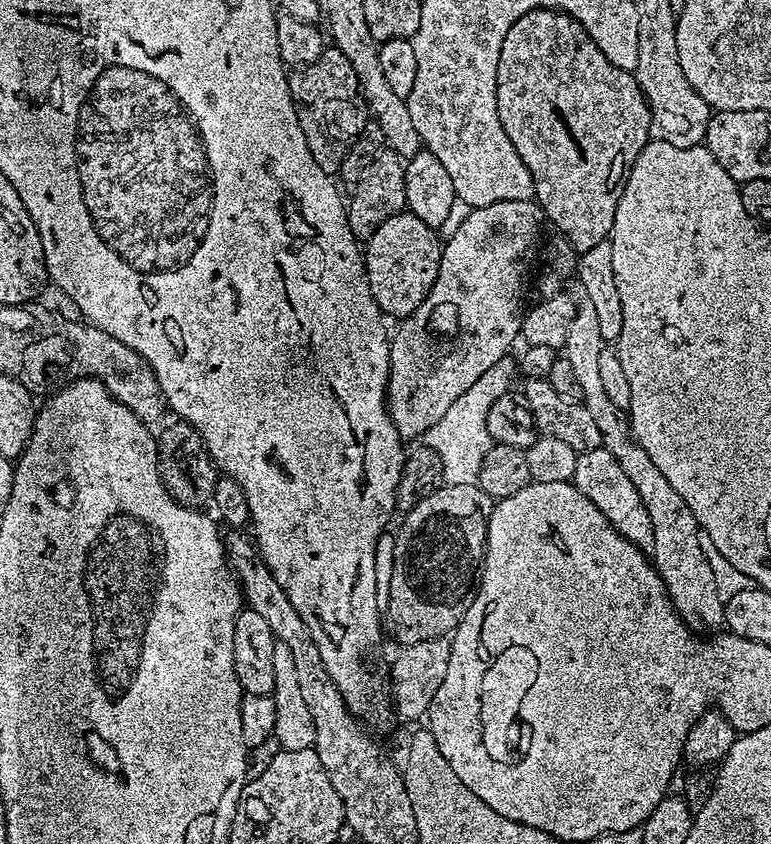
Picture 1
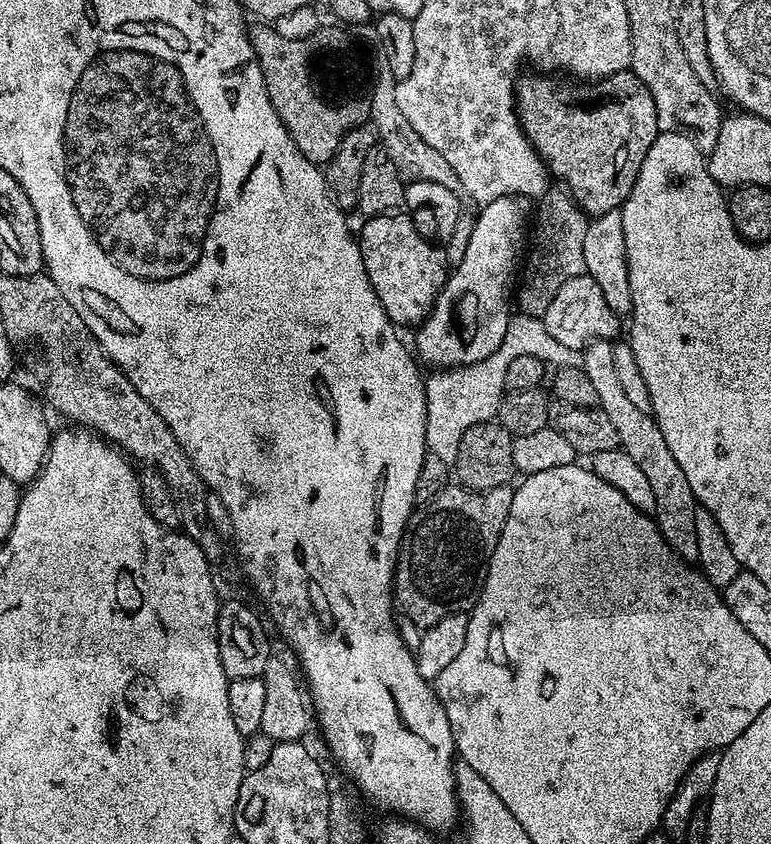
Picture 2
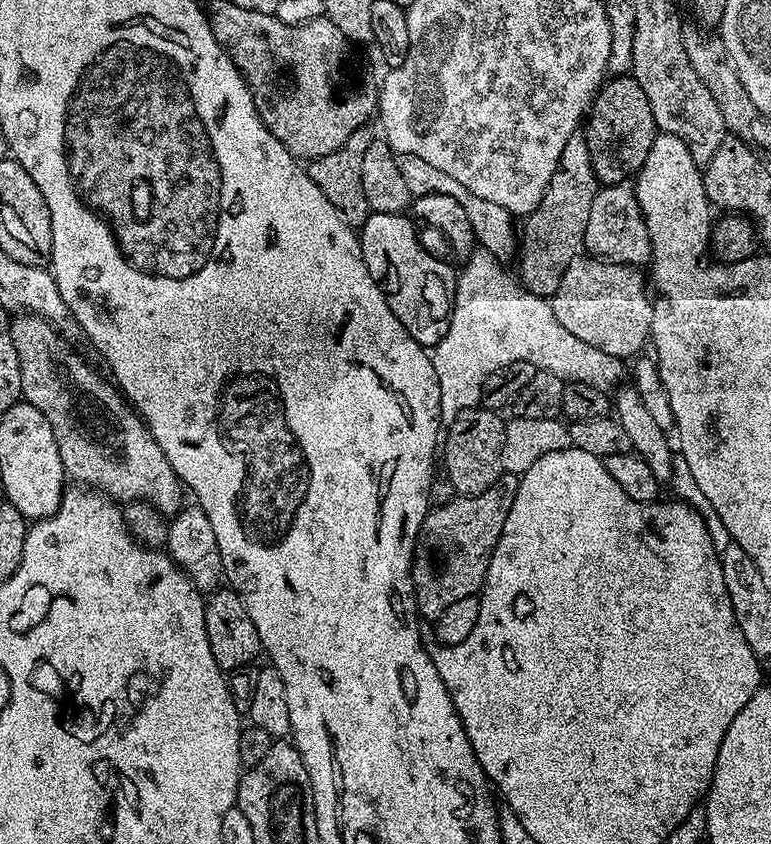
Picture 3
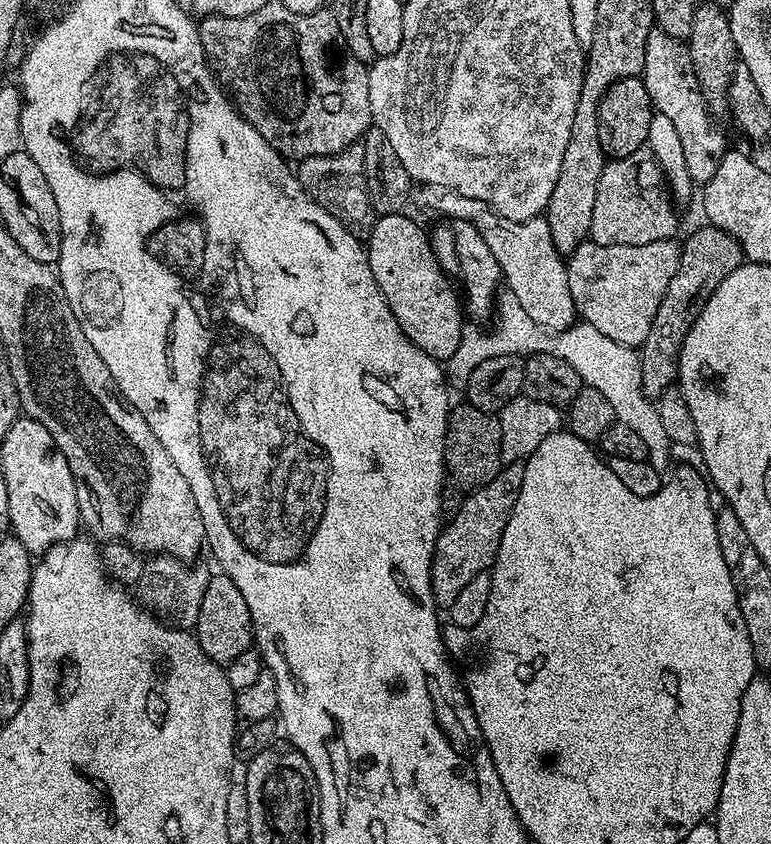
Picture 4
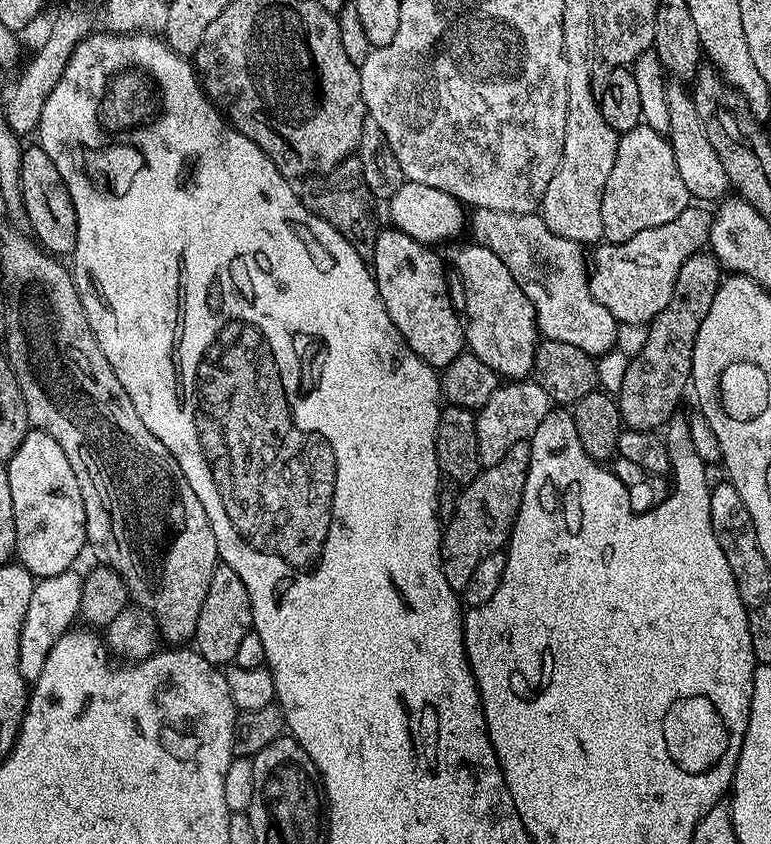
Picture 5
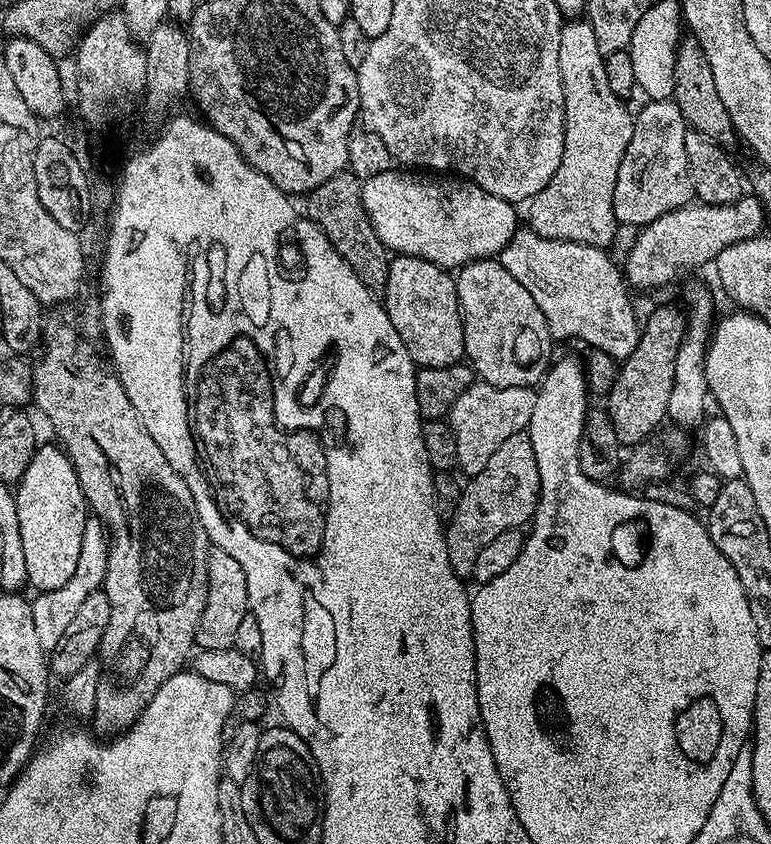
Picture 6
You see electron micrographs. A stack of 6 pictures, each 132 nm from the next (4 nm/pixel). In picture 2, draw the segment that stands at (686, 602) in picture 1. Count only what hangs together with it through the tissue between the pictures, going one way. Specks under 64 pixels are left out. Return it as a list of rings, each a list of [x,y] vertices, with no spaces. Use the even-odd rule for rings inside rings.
[[[594,340],[582,352],[582,367],[590,383],[598,390],[599,407],[610,418],[614,430],[618,430],[620,447],[634,462],[638,462],[642,474],[646,474],[650,487],[654,490],[656,510],[654,519],[662,538],[672,548],[672,551],[685,562],[699,561],[697,535],[695,534],[695,512],[697,502],[690,490],[690,482],[686,482],[686,474],[682,474],[682,466],[670,454],[670,446],[666,446],[666,438],[662,438],[662,430],[658,430],[656,419],[651,412],[638,410],[626,398],[625,388],[618,379],[617,368],[614,366],[614,348],[612,340]]]

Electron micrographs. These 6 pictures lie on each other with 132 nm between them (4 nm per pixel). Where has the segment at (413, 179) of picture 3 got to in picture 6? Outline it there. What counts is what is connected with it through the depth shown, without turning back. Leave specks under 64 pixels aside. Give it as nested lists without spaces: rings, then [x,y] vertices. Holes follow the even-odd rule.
[[[520,226],[498,259],[502,266],[506,266],[506,270],[510,270],[510,274],[514,274],[514,278],[518,278],[518,282],[522,282],[522,286],[526,286],[526,290],[530,290],[534,302],[538,302],[538,310],[542,310],[546,318],[546,326],[553,341],[581,340],[581,345],[606,350],[606,354],[610,354],[617,362],[623,362],[634,350],[634,346],[638,346],[642,324],[638,316],[636,320],[636,308],[628,297],[630,288],[626,277],[608,254],[603,248],[578,242],[547,240],[532,231],[531,227]]]

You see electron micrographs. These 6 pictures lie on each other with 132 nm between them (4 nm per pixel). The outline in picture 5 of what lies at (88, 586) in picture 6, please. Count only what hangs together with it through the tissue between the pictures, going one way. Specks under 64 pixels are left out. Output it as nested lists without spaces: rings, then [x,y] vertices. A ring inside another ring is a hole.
[[[69,570],[57,576],[46,576],[37,579],[32,585],[30,607],[26,610],[26,618],[22,622],[22,634],[18,642],[18,670],[25,682],[34,682],[38,674],[42,674],[42,666],[46,666],[46,658],[50,658],[50,650],[64,632],[77,623],[80,615],[81,573]]]

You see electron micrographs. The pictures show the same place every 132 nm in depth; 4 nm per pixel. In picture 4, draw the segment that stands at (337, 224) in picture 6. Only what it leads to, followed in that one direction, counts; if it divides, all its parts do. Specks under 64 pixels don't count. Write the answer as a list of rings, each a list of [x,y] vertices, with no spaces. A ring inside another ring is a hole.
[[[354,143],[338,154],[311,156],[301,160],[295,165],[294,171],[306,194],[314,198],[318,206],[334,214],[334,218],[338,218],[338,222],[342,222],[342,226],[346,226],[350,234],[367,238],[372,233],[377,213],[373,212],[372,203],[368,197],[368,187],[364,177],[363,143]]]

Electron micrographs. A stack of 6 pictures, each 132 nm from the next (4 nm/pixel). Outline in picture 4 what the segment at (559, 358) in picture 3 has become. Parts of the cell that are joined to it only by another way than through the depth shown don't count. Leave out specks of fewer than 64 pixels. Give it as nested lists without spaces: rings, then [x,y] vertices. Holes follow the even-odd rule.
[[[507,290],[499,293],[494,305],[495,316],[496,325],[489,332],[484,328],[465,327],[458,350],[454,350],[454,354],[446,362],[446,376],[453,385],[467,385],[474,366],[486,362],[486,358],[499,356],[527,358],[535,356],[538,352],[554,354],[570,362],[570,366],[574,366],[583,387],[593,387],[610,402],[615,423],[630,426],[630,430],[634,430],[634,434],[642,438],[642,446],[646,446],[648,464],[654,466],[654,470],[661,474],[669,471],[672,440],[667,437],[665,427],[662,426],[657,405],[644,392],[642,362],[636,348],[614,342],[612,338],[606,338],[606,334],[598,334],[594,326],[583,322],[573,324],[564,332],[551,333],[547,328],[538,326],[538,322],[534,322],[534,318],[530,318],[530,314],[522,310],[518,298],[514,298],[514,294]]]

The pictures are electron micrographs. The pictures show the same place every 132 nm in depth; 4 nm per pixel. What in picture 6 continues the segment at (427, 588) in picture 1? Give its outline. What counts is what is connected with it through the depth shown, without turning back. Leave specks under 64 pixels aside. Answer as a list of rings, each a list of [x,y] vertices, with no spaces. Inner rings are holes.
[[[527,431],[514,434],[494,450],[490,462],[478,470],[478,474],[471,477],[460,489],[458,498],[458,510],[454,510],[454,518],[447,521],[444,528],[444,541],[446,542],[446,554],[450,558],[450,566],[454,574],[461,578],[471,577],[474,570],[474,561],[482,546],[487,546],[493,538],[498,538],[511,528],[523,529],[531,521],[536,513],[536,503],[540,501],[540,479],[538,478],[538,458],[534,458],[534,446],[530,442]]]

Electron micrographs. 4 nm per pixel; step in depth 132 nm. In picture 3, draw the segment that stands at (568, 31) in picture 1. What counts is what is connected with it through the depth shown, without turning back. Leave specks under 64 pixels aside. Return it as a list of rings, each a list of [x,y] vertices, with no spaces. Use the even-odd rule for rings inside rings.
[[[630,74],[612,76],[601,87],[587,113],[582,131],[590,150],[594,174],[601,185],[631,181],[646,162],[646,154],[650,154],[650,146],[658,135],[650,102],[646,102],[642,86],[638,86]]]

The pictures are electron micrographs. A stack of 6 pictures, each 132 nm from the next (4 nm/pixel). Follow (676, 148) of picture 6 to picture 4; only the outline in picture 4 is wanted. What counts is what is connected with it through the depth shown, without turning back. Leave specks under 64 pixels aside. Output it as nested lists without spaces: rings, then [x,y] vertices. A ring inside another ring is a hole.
[[[647,146],[634,150],[634,154],[626,154],[626,158],[609,159],[602,170],[602,178],[598,178],[594,214],[590,218],[591,243],[602,246],[646,246],[646,242],[671,240],[677,235],[676,212],[672,207],[674,201],[664,179],[664,172]]]

